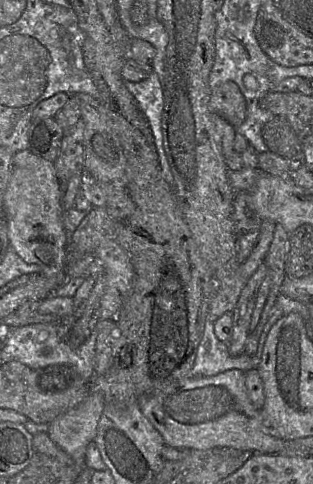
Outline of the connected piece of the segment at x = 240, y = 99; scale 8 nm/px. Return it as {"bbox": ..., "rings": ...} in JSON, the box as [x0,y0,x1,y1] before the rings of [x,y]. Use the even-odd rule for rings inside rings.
{"bbox":[208,81,246,128],"rings":[[[233,81],[220,83],[212,89],[208,106],[212,113],[223,117],[234,128],[246,119],[246,100]]]}

